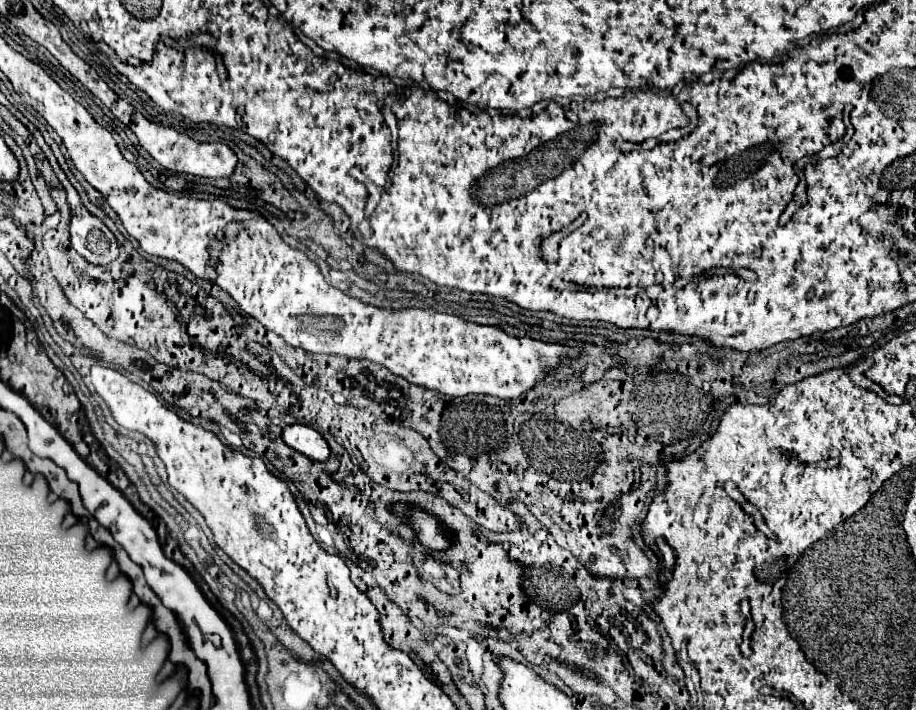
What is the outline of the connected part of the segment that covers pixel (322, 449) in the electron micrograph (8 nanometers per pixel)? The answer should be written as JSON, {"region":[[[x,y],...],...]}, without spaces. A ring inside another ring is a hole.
{"region":[[[288,425],[282,429],[282,441],[300,451],[302,455],[314,459],[314,461],[328,461],[330,459],[330,447],[328,441],[312,427],[306,425]]]}

